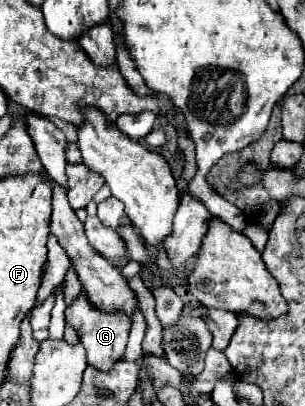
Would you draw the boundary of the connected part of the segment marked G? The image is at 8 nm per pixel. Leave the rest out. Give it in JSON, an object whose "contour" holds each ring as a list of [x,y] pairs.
{"contour":[[[85,293],[71,303],[71,307],[67,307],[65,311],[65,321],[69,325],[73,325],[77,331],[81,331],[81,343],[87,349],[87,359],[89,363],[99,369],[99,371],[109,371],[113,367],[113,363],[117,363],[119,359],[123,359],[125,355],[125,347],[127,347],[127,339],[129,339],[129,319],[123,313],[99,313],[85,297]]]}

